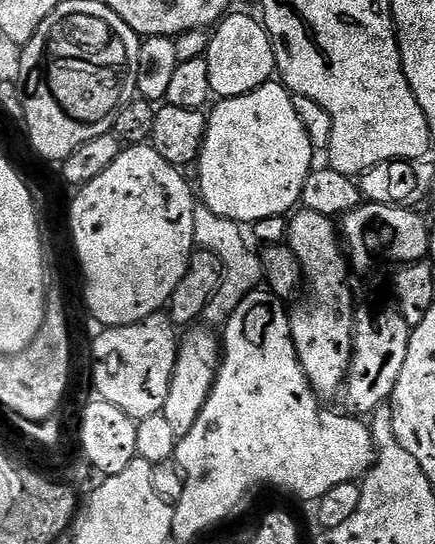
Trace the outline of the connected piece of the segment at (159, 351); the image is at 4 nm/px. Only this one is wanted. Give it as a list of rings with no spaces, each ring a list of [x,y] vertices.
[[[156,313],[140,323],[100,330],[95,339],[95,387],[98,398],[117,405],[133,420],[162,412],[173,381],[175,363],[181,346],[177,328],[166,314]]]

